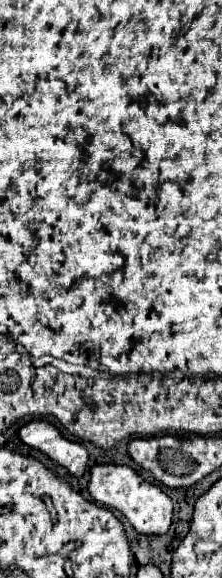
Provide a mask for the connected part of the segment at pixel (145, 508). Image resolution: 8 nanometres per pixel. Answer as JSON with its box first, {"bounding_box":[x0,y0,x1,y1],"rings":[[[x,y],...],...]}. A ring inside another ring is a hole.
{"bounding_box":[87,465,173,535],"rings":[[[95,465],[91,467],[87,491],[99,503],[105,503],[111,509],[117,509],[127,517],[127,521],[135,527],[135,531],[145,535],[163,535],[167,533],[173,517],[173,501],[153,483],[145,481],[127,465]]]}

